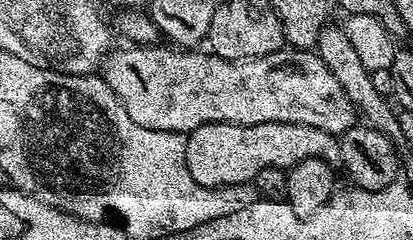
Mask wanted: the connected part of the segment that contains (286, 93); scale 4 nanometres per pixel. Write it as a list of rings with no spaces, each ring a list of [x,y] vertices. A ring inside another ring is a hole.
[[[127,44],[124,47],[124,50],[115,48],[108,53],[101,66],[101,77],[119,97],[125,112],[129,112],[129,120],[141,124],[141,128],[174,130],[186,136],[206,122],[236,122],[242,126],[280,122],[321,128],[321,132],[341,136],[357,124],[355,105],[345,96],[345,88],[337,84],[333,72],[325,68],[325,60],[321,60],[314,49],[284,48],[269,56],[234,62],[210,52],[202,54],[199,48],[166,50],[163,44]]]

